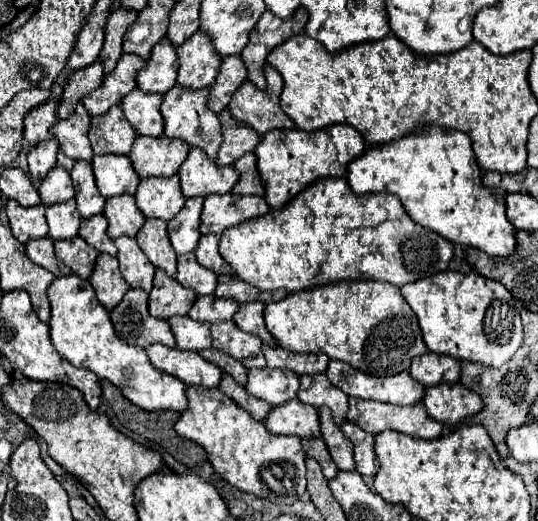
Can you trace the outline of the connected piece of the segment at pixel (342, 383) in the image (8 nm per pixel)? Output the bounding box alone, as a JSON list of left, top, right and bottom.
[326,361,424,405]

